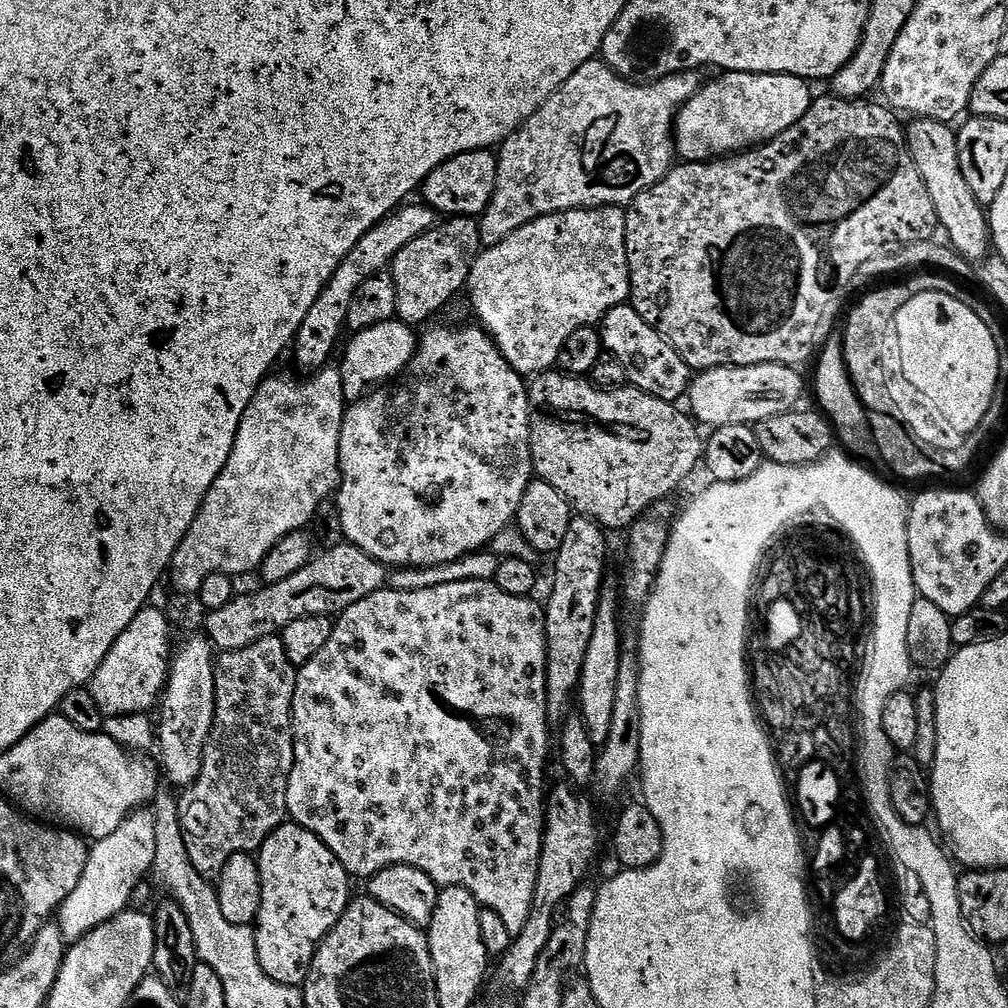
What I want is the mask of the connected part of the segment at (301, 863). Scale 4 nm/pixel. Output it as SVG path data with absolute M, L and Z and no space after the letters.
M295 822L279 824L267 836L258 863L262 878L262 906L254 925L258 962L274 982L303 985L316 949L348 909L349 874L314 833Z

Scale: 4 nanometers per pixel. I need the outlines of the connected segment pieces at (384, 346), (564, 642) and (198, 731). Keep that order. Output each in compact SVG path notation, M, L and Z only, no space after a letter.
M397 318L395 320L387 320L378 326L370 326L368 330L362 330L355 333L351 337L352 341L348 344L348 349L344 352L344 361L338 364L340 373L342 374L342 386L344 387L345 401L363 400L366 393L390 380L394 375L397 375L403 367L411 359L411 355L415 349L416 340L413 329L405 324L403 320Z
M577 515L570 522L570 530L566 534L566 542L562 542L560 551L555 553L554 560L556 560L556 577L552 580L552 597L549 598L548 604L546 603L546 607L544 608L544 629L546 630L546 638L548 639L548 664L574 664L574 662L570 662L570 658L568 658L568 662L564 662L562 658L558 658L558 654L560 654L560 652L558 652L558 648L566 648L568 652L570 652L570 650L574 652L576 648L580 648L580 650L582 650L580 661L583 663L586 662L586 650L590 650L590 634L594 634L594 618L596 617L598 606L600 605L600 587L603 585L606 577L604 559L608 556L608 540L604 536L607 536L605 529L601 528L596 521L590 520L586 516Z
M207 639L191 640L194 641L171 661L170 675L162 692L164 713L160 716L160 724L158 720L158 760L167 783L169 780L173 784L171 787L179 790L191 788L199 778L208 735L212 733L212 723L216 717L214 649Z

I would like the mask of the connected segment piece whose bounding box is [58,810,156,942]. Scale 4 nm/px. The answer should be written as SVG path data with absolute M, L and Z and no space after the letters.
M137 810L118 826L118 830L114 830L114 834L91 845L86 870L78 886L74 886L74 894L67 896L58 908L58 923L65 941L81 940L87 932L129 907L128 899L132 900L137 888L141 887L140 879L154 868L155 825L156 818L151 811Z

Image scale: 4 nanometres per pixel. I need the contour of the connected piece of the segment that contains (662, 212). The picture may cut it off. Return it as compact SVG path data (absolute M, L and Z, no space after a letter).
M835 94L827 95L817 95L802 119L767 144L707 162L677 163L677 168L676 165L669 167L662 179L651 184L627 205L624 217L628 273L632 287L630 306L697 373L706 372L709 368L737 368L755 364L801 366L808 359L809 363L824 347L828 337L833 335L835 328L832 327L840 311L841 316L845 311L844 299L848 296L852 279L867 264L871 265L885 248L912 245L914 242L931 240L937 235L934 202L930 202L930 190L926 190L926 182L922 182L922 174L918 174L918 166L914 166L905 129L896 121L897 113L883 103L867 104L869 101L864 98L843 100Z

